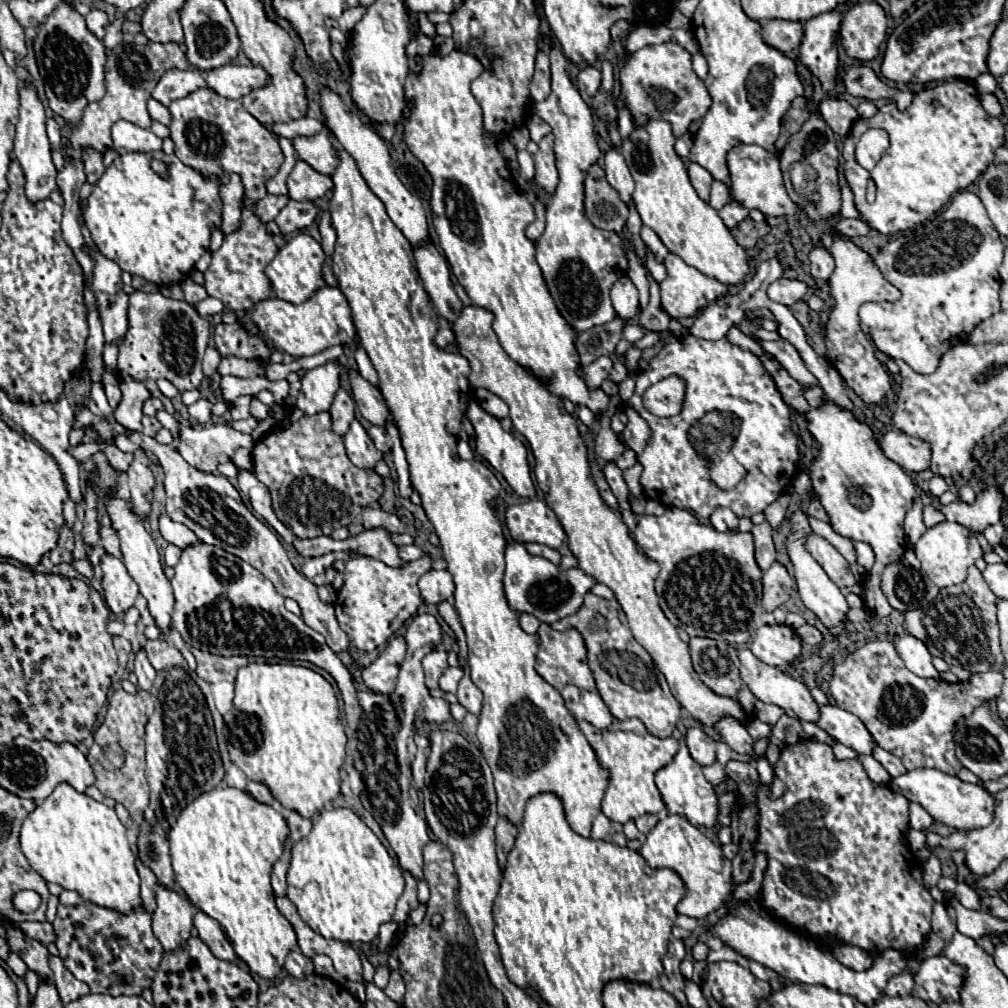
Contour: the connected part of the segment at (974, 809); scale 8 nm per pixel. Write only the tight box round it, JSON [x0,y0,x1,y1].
[889,768,995,832]

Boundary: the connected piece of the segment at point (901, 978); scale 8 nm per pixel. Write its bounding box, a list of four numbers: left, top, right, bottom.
[885,972,913,996]

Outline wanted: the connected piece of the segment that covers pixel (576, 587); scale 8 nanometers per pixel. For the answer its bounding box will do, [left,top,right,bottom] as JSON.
[503,544,595,624]

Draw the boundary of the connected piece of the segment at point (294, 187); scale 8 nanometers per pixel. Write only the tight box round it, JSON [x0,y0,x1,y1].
[287,160,333,200]

